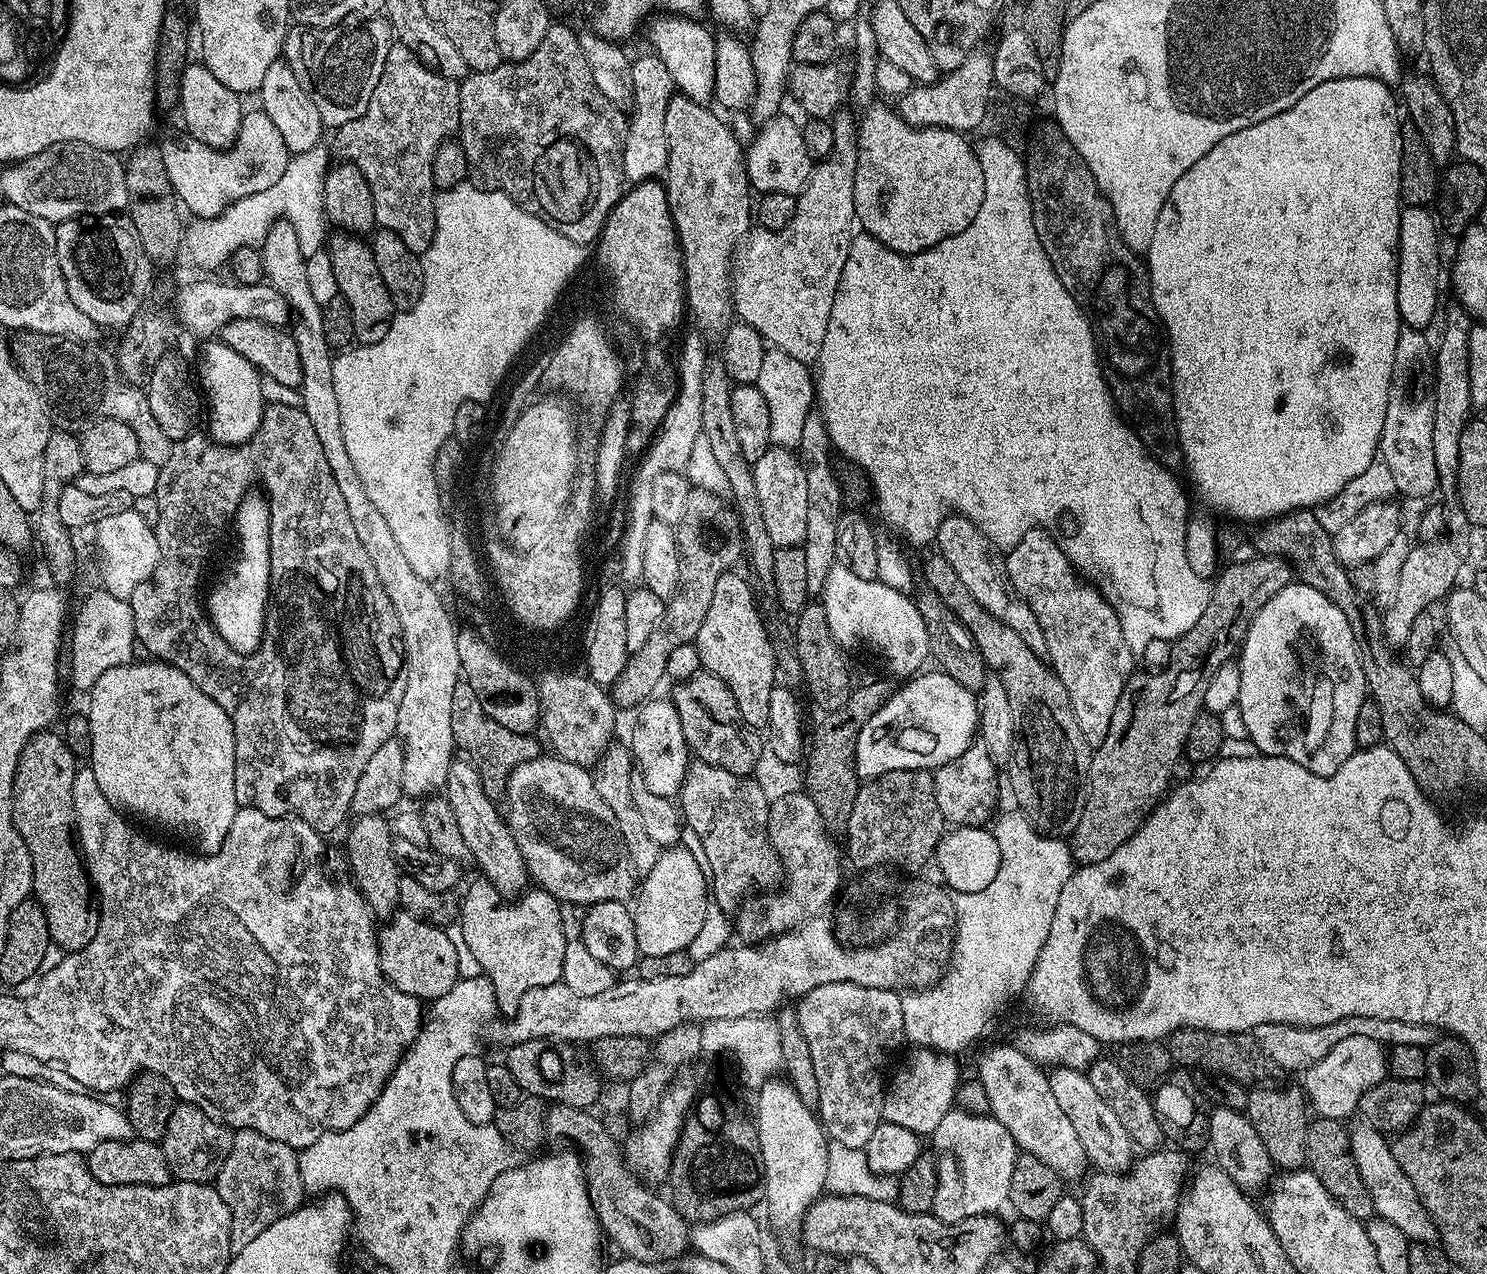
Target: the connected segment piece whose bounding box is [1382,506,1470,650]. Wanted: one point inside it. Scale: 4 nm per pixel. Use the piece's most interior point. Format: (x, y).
(1429, 574)

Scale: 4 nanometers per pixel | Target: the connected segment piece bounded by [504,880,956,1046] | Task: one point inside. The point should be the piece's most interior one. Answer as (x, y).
(735, 982)

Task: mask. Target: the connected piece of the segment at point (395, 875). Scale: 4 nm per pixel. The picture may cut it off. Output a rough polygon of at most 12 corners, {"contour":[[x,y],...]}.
{"contour":[[358,816],[348,868],[373,917],[400,908],[393,825]]}

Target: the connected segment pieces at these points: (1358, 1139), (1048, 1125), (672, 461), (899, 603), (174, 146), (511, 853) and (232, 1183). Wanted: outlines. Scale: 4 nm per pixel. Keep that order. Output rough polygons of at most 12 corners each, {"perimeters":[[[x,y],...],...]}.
{"perimeters":[[[1367,1122],[1348,1137],[1375,1215],[1409,1241],[1438,1236],[1389,1137]],[[1011,1043],[981,1054],[988,1112],[1065,1182],[1086,1150],[1048,1072]],[[683,337],[681,384],[660,423],[645,481],[684,472],[702,440],[702,386],[710,357]],[[835,566],[822,603],[841,649],[908,678],[930,656],[909,593]],[[245,111],[231,148],[163,145],[193,217],[270,190],[290,159],[278,126]],[[453,759],[442,792],[479,875],[505,898],[530,884],[497,801]],[[235,1133],[214,1187],[233,1249],[305,1203],[297,1149]]]}

